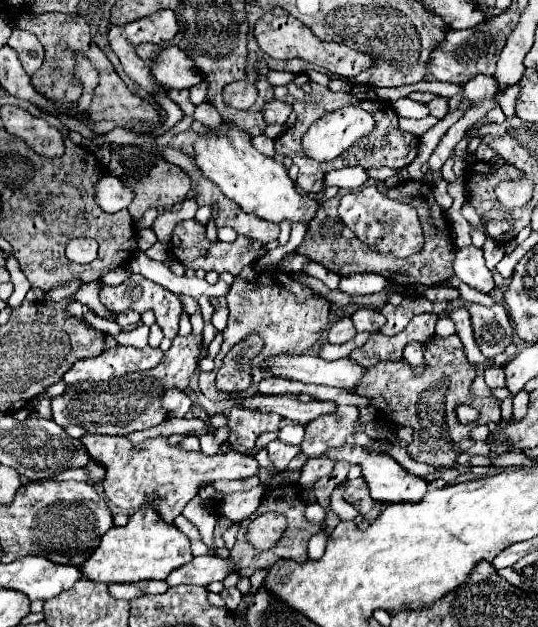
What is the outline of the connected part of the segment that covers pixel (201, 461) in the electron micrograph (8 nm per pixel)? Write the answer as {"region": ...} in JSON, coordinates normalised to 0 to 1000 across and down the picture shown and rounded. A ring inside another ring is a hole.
{"region":[[[162,692],[151,699],[162,721],[173,734],[195,743],[195,791],[221,810],[258,810],[266,804],[277,804],[270,788],[292,785],[303,801],[296,807],[284,807],[303,829],[322,833],[336,817],[340,807],[366,788],[370,772],[377,769],[400,769],[400,766],[437,766],[437,762],[459,762],[459,759],[481,759],[481,740],[474,727],[444,724],[444,721],[422,721],[422,724],[400,724],[381,727],[377,721],[344,721],[329,711],[314,711],[310,699],[277,699],[262,708],[243,708],[229,695],[184,695],[184,692]]]}

